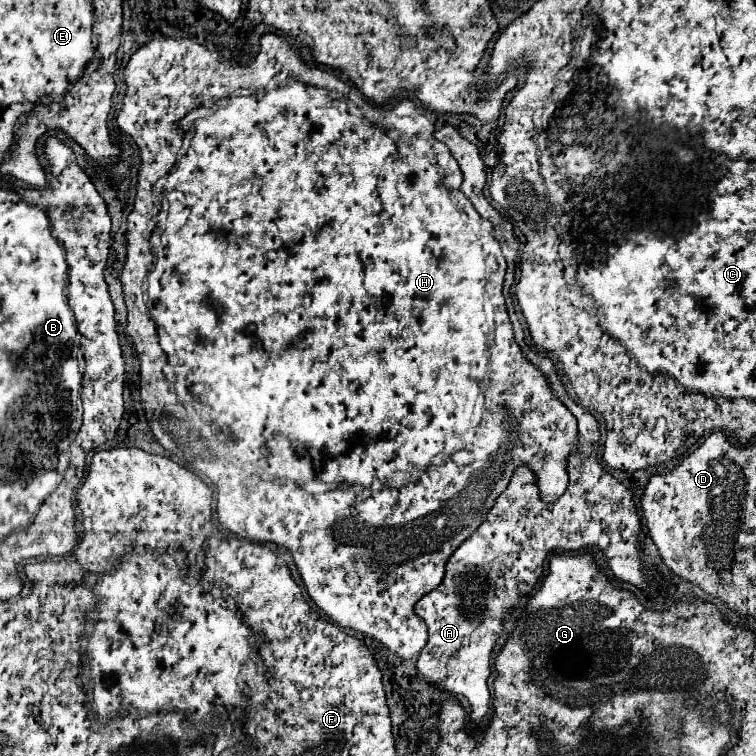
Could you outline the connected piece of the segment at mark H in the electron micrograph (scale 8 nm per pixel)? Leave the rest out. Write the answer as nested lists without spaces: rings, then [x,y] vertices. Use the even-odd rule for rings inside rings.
[[[266,33],[261,36],[259,47],[256,64],[272,66],[278,62],[278,72],[270,74],[272,78],[268,80],[274,82],[274,88],[264,90],[266,92],[240,90],[248,88],[248,64],[244,66],[224,58],[220,50],[208,50],[190,38],[152,40],[130,56],[124,70],[128,90],[118,126],[122,134],[132,136],[138,144],[140,170],[134,210],[128,216],[128,246],[120,282],[128,308],[126,334],[140,360],[140,402],[158,444],[188,462],[192,470],[204,474],[218,488],[218,522],[224,528],[239,538],[274,542],[288,550],[306,592],[338,626],[370,634],[400,658],[414,660],[428,638],[424,620],[414,614],[414,604],[442,582],[448,558],[486,520],[494,500],[508,488],[512,472],[518,466],[528,466],[538,476],[536,486],[540,500],[546,504],[554,504],[564,494],[568,484],[566,458],[576,446],[576,418],[552,396],[544,374],[522,356],[514,340],[502,296],[506,260],[500,242],[492,234],[492,224],[480,218],[472,202],[460,192],[462,172],[448,148],[434,140],[434,124],[410,98],[384,105],[362,100],[366,96],[338,74],[302,62],[293,45],[283,37]],[[212,102],[216,104],[206,118],[198,119],[191,128],[183,130],[182,142],[182,132],[176,128],[176,122],[196,106]],[[160,176],[167,178],[160,195],[168,200],[168,218],[162,233],[155,230],[156,242],[152,242],[152,236],[148,242],[148,232],[154,232],[154,216],[160,210],[160,204],[152,196],[152,186]],[[172,366],[178,384],[184,386],[182,396],[176,392],[178,386],[174,386]]]

